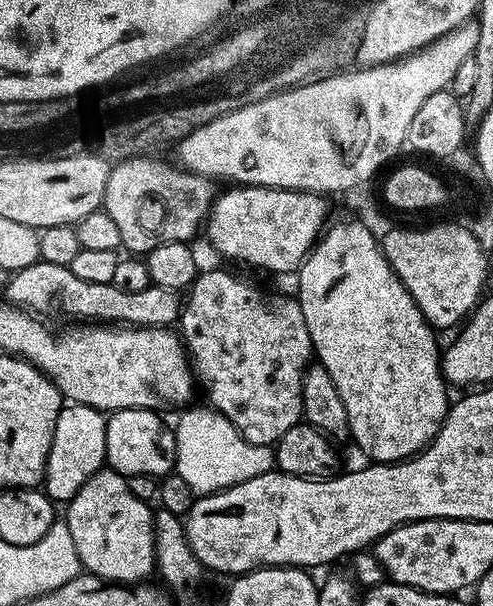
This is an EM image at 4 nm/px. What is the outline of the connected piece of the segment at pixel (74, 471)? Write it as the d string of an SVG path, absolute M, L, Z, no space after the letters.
M66 404L60 411L48 452L43 491L57 503L67 503L106 464L106 416L90 405Z

